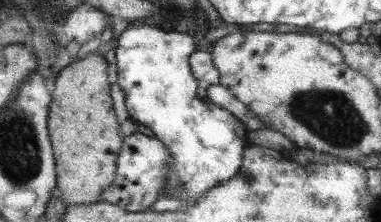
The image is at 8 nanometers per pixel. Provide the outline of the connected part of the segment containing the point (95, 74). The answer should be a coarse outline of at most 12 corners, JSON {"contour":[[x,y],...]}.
{"contour":[[105,59],[53,80],[47,132],[63,206],[114,181],[122,138]]}

